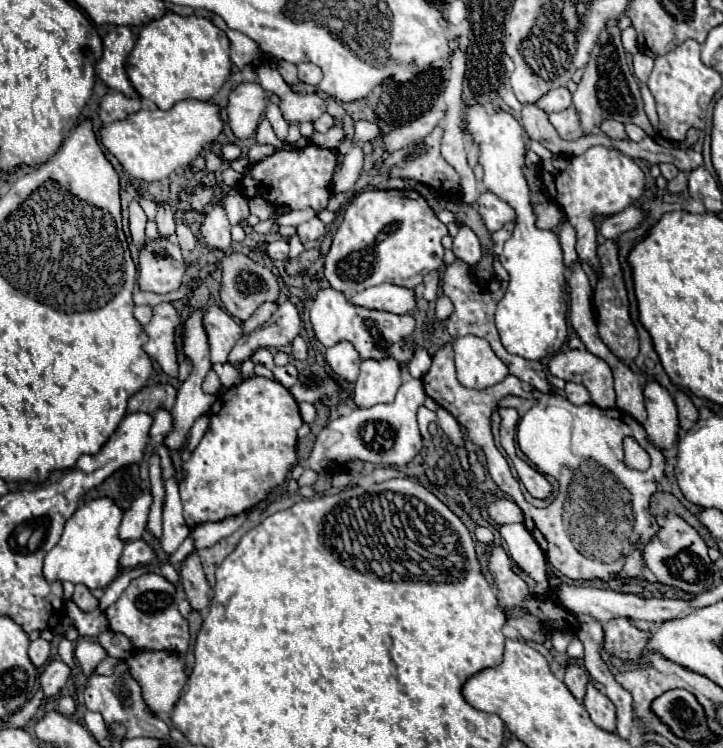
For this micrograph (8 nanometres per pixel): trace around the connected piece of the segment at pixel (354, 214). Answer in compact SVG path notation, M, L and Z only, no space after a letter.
M364 190L360 192L348 206L344 220L334 234L332 248L324 262L324 278L330 282L334 290L342 290L344 294L354 294L366 290L376 284L396 284L396 286L410 286L414 276L426 276L428 272L442 268L444 246L442 238L448 234L446 226L436 218L434 210L428 202L414 190Z

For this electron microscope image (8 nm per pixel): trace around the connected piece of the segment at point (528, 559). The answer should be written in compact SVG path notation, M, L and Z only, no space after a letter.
M506 524L500 528L500 534L508 544L508 554L514 564L532 580L536 580L536 588L532 594L536 598L546 598L550 586L544 572L544 554L534 542L532 534L526 530L524 524Z

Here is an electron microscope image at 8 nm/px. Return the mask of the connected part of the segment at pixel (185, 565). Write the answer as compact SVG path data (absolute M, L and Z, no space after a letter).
M192 552L184 562L182 562L182 568L180 568L180 584L186 592L186 598L192 606L192 610L196 612L202 612L204 608L208 608L210 604L210 598L208 598L208 592L210 592L210 584L202 572L202 566L200 566L200 558L196 552Z

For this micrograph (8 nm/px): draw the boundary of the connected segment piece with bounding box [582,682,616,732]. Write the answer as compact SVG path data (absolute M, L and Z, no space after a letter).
M588 682L586 686L586 696L582 702L596 726L608 732L616 730L616 708L592 682Z

